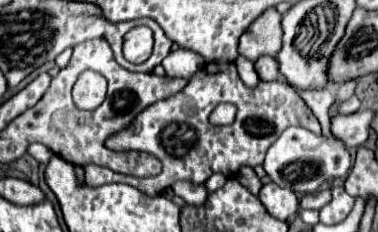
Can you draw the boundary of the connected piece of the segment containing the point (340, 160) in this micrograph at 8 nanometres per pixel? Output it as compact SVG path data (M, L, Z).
M288 127L268 149L262 167L276 185L288 187L294 193L314 193L322 183L336 177L346 177L352 167L352 159L346 145L332 135L314 135L302 127Z

